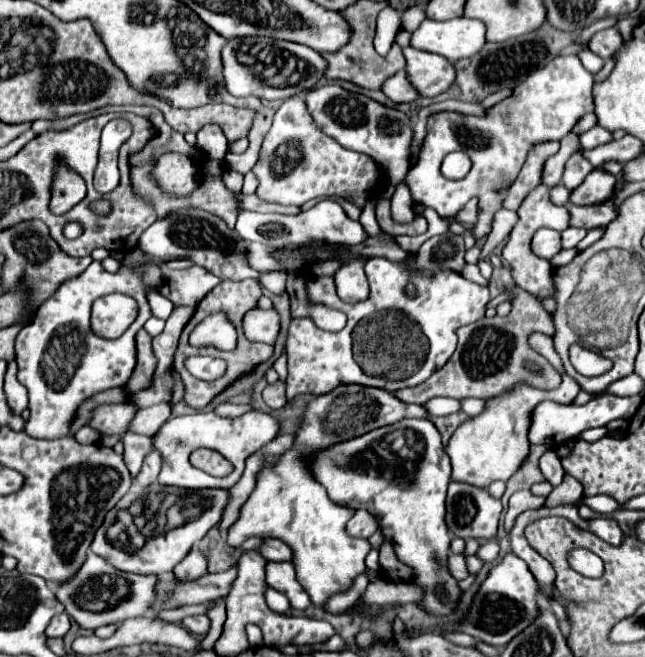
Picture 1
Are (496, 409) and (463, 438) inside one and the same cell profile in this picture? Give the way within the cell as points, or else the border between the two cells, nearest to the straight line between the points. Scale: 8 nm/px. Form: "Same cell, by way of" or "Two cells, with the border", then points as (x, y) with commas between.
Same cell, by way of (468, 439)

